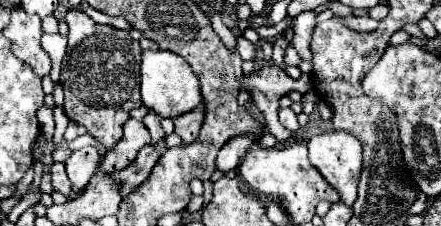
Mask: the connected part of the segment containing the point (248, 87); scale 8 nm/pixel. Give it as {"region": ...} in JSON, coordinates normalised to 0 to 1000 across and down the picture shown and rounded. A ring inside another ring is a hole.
{"region":[[[596,292],[587,310],[578,310],[574,327],[556,327],[551,345],[542,345],[542,398],[556,398],[569,416],[569,442],[583,460],[583,478],[596,496],[601,531],[605,531],[605,566],[610,584],[628,611],[628,619],[651,619],[660,602],[655,575],[646,575],[633,531],[628,531],[628,478],[633,478],[633,442],[642,434],[642,416],[673,398],[673,407],[696,407],[710,389],[705,363],[705,327],[687,327],[678,354],[660,354],[642,301],[628,292]]]}

